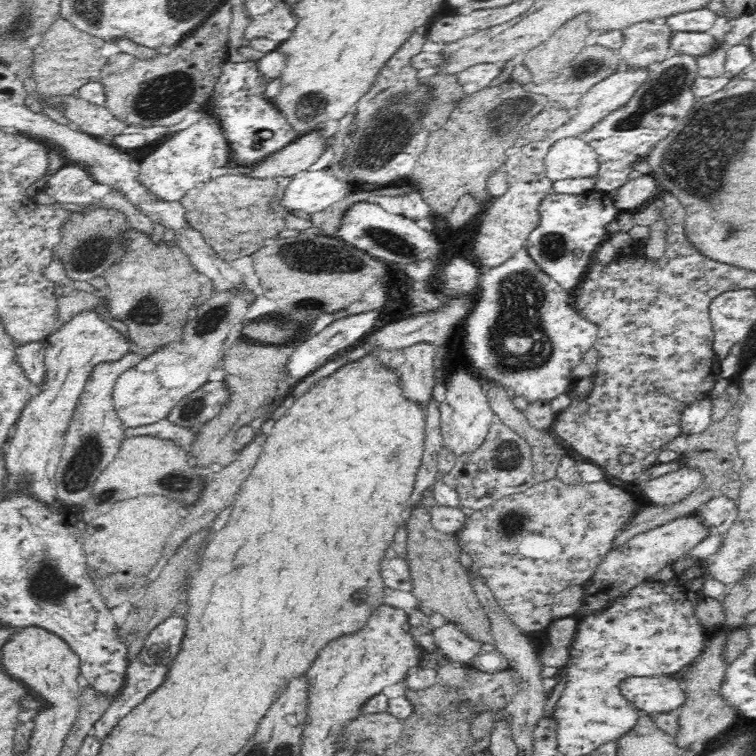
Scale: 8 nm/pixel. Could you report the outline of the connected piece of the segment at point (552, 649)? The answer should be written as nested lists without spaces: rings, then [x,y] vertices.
[[[571,616],[557,619],[546,628],[550,646],[539,656],[544,667],[554,666],[559,669],[567,666],[578,624],[579,621]]]

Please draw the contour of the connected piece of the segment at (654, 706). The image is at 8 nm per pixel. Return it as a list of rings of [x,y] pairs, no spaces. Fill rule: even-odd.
[[[630,676],[620,687],[623,697],[648,715],[677,712],[686,702],[680,681],[669,676]]]

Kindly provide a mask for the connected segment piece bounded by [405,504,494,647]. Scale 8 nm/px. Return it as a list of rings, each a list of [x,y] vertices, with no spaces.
[[[412,506],[406,515],[407,534],[407,565],[409,578],[413,584],[413,593],[417,600],[421,601],[419,610],[428,616],[433,613],[441,613],[444,619],[454,622],[468,636],[474,640],[483,642],[485,647],[493,647],[494,635],[492,635],[491,621],[486,615],[486,610],[479,603],[473,586],[470,584],[468,572],[461,562],[460,545],[454,534],[446,534],[436,530],[431,523],[430,509]]]

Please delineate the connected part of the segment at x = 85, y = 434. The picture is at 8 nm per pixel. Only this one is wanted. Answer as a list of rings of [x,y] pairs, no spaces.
[[[129,352],[121,360],[94,366],[65,432],[61,459],[57,464],[57,497],[63,505],[85,507],[92,498],[94,481],[119,453],[126,436],[125,426],[114,408],[113,388],[116,379],[143,358],[142,355]]]

